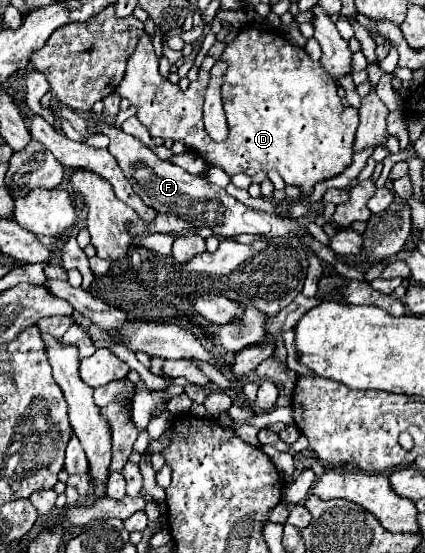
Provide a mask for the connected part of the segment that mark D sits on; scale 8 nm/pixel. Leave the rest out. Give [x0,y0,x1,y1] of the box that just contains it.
[116,27,358,195]

